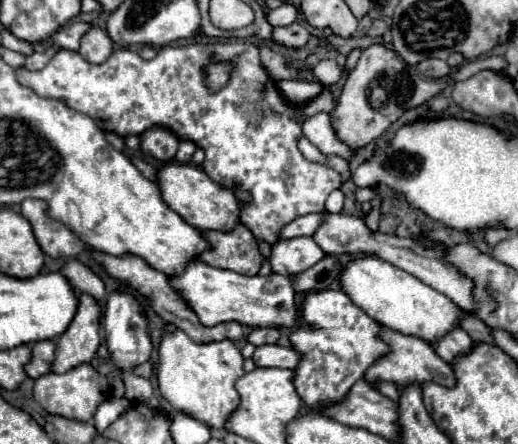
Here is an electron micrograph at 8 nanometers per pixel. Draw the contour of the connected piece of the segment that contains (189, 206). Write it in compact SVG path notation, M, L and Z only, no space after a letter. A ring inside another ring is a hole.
M169 164L159 170L157 184L161 188L161 194L163 194L163 200L167 202L167 206L173 212L177 212L187 224L191 224L203 232L209 232L209 230L229 232L237 224L241 224L239 216L241 216L243 204L235 198L235 194L229 188L215 184L199 166Z

